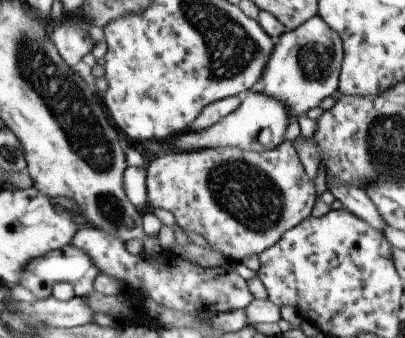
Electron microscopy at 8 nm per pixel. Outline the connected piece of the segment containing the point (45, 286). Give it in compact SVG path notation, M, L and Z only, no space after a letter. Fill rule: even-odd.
M68 245L60 250L52 250L51 253L44 254L42 258L35 258L28 262L28 266L24 266L24 270L20 274L22 278L20 278L19 284L28 288L37 299L45 299L52 295L52 285L66 282L74 288L76 297L82 297L93 291L94 280L100 273L86 252Z

